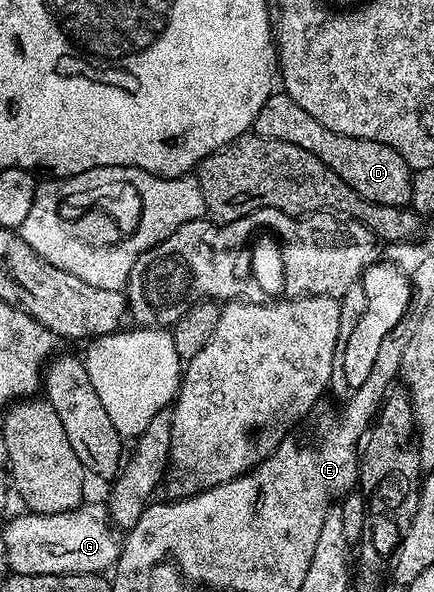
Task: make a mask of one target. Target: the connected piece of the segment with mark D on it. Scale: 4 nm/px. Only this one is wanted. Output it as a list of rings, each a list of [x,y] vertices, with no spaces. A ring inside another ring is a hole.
[[[272,93],[261,105],[261,113],[255,118],[254,134],[266,139],[289,141],[289,145],[297,145],[305,149],[305,153],[313,153],[313,157],[320,159],[345,185],[349,185],[362,199],[377,205],[391,205],[405,207],[411,201],[410,167],[396,151],[389,145],[381,145],[377,141],[345,137],[341,133],[333,133],[333,129],[325,129],[317,117],[309,117],[297,101],[293,101],[285,93]]]

